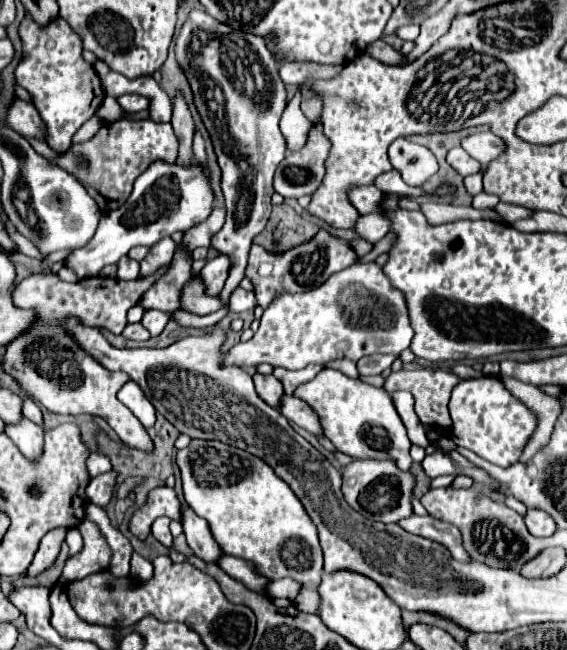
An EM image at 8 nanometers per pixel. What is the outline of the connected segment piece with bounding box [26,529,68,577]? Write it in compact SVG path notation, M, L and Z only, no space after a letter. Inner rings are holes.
M52 529L42 537L36 557L32 559L32 565L26 569L26 577L36 577L36 575L44 573L48 567L52 567L52 563L60 555L60 547L64 543L66 533L68 533L66 529Z

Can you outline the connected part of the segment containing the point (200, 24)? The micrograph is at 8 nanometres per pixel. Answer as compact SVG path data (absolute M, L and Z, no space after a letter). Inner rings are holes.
M192 11L188 21L184 23L180 37L176 41L176 57L182 65L192 91L194 101L200 111L200 117L212 137L214 151L218 155L218 163L222 167L222 191L226 199L226 223L224 227L212 237L212 247L220 253L226 253L232 259L230 275L226 279L226 285L220 293L224 303L228 303L228 295L232 289L238 287L238 283L244 279L244 269L248 265L248 251L252 245L252 239L266 227L268 217L272 213L272 177L276 173L276 167L286 157L286 143L278 129L278 121L282 117L282 111L286 109L286 87L280 79L278 65L268 51L262 37L242 33L240 29L232 29L230 25L224 25L210 17L206 11Z

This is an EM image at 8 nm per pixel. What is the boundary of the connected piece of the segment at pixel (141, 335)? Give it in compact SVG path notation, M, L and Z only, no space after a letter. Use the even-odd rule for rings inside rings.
M140 323L128 324L122 335L124 335L124 337L128 337L128 339L136 341L144 341L144 339L148 339L148 337L150 337L148 329L144 329Z

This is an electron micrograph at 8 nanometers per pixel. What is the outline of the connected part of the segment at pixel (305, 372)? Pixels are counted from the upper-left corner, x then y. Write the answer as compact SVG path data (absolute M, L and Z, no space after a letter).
M308 365L308 367L298 369L298 371L288 371L288 369L276 367L276 369L274 369L274 375L280 377L280 381L284 383L284 391L286 391L288 395L294 395L296 387L302 385L302 383L306 383L306 381L310 381L310 379L314 379L320 369L322 369L320 365Z

